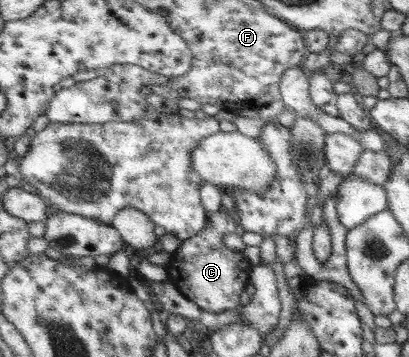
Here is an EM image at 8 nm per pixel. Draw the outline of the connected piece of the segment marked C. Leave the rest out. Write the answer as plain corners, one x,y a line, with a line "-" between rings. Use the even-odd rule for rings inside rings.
221,208
206,218
205,226
191,239
182,241
163,268
167,280
186,300
198,306
200,311
218,313
228,308
237,308
244,302
244,289
249,280
251,265
241,253
234,252
223,242
226,234
241,235
244,232
236,224
235,215

